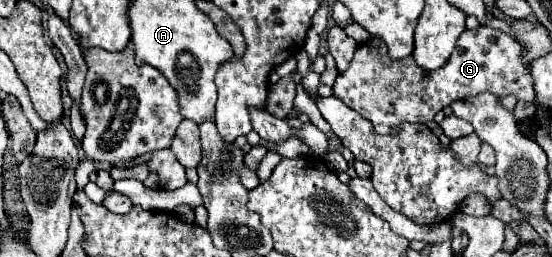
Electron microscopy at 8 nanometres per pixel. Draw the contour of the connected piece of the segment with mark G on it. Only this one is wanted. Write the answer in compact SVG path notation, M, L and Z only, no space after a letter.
M483 25L463 31L457 41L457 51L453 51L449 63L437 71L421 71L411 55L405 59L389 59L385 43L371 37L357 47L349 69L337 77L333 87L335 97L371 121L379 135L397 131L401 123L433 121L433 117L453 101L485 91L497 97L515 95L519 101L535 101L533 77L523 63L521 43L503 31Z

